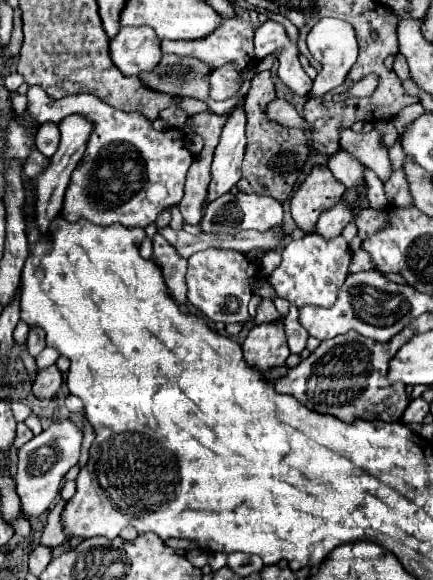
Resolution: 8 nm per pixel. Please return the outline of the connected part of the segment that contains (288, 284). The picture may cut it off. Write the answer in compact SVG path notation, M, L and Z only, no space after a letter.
M307 234L301 240L293 240L285 246L281 266L271 272L267 282L271 284L271 288L279 298L289 300L297 308L305 304L329 308L337 300L337 292L347 278L351 256L353 252L343 236L325 240L323 236Z

